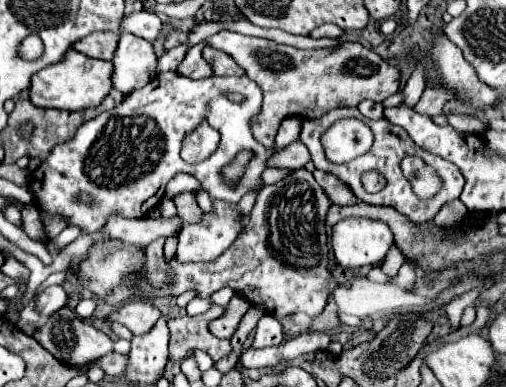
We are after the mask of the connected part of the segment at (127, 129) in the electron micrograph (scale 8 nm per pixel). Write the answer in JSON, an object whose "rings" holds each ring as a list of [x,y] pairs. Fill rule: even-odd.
{"rings":[[[177,71],[159,73],[159,75],[155,75],[155,79],[149,85],[145,85],[143,89],[131,93],[113,111],[101,113],[99,117],[83,123],[83,127],[79,127],[75,139],[71,139],[67,143],[61,143],[59,147],[55,147],[55,151],[51,151],[51,155],[39,167],[43,177],[41,177],[41,187],[35,191],[37,205],[47,213],[59,213],[59,215],[67,217],[71,225],[79,225],[87,233],[93,233],[93,231],[97,231],[97,229],[101,229],[105,225],[105,221],[107,221],[107,217],[111,213],[123,215],[127,219],[139,217],[139,213],[143,213],[143,211],[139,211],[139,209],[143,209],[143,201],[147,201],[149,197],[159,201],[163,197],[165,185],[177,173],[189,173],[199,181],[201,187],[195,191],[195,195],[199,191],[207,191],[211,199],[219,199],[219,201],[227,201],[231,205],[237,205],[239,199],[245,193],[255,191],[255,189],[259,189],[263,185],[261,173],[267,169],[267,161],[277,151],[277,147],[271,147],[271,149],[263,147],[251,135],[249,119],[253,115],[257,115],[259,109],[261,109],[261,89],[247,75],[225,77],[225,79],[221,79],[221,77],[189,79],[189,77],[179,75]],[[225,93],[243,93],[247,97],[247,101],[243,105],[233,103],[233,101],[229,101],[225,97]],[[201,121],[207,121],[211,127],[215,127],[221,133],[221,145],[203,163],[189,165],[179,157],[181,141],[183,141],[185,133],[195,129],[195,125],[199,125]],[[241,149],[253,149],[255,159],[251,161],[251,167],[247,167],[247,179],[243,179],[243,183],[239,183],[239,187],[235,187],[235,191],[231,191],[231,187],[223,187],[223,183],[219,183],[219,167],[225,167],[235,157],[235,151],[241,151]],[[81,193],[87,193],[91,197],[89,205],[83,205],[77,199]]]}

